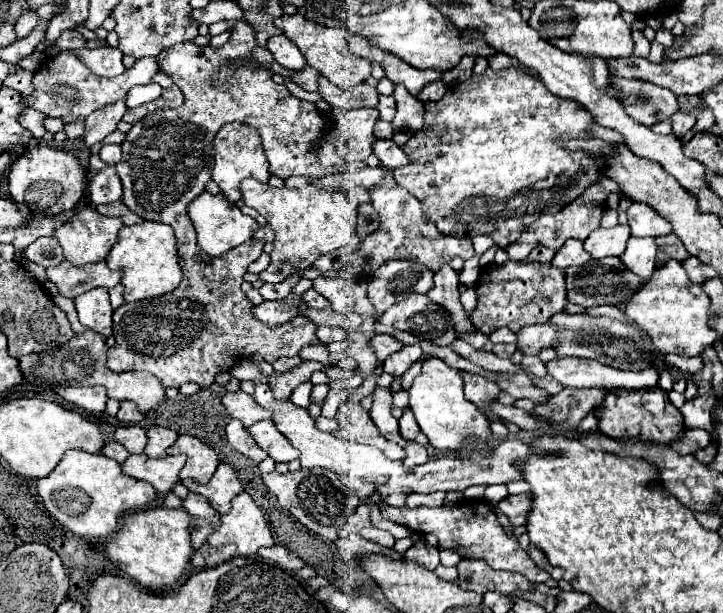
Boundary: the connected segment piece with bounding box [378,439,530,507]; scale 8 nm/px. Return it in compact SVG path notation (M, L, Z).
M506 439L500 445L496 445L494 453L478 463L464 461L464 459L432 459L426 465L418 465L412 469L396 469L396 477L390 477L382 487L378 487L378 493L384 497L388 505L402 507L406 503L406 497L412 493L432 493L432 491L464 491L468 485L490 485L490 483L508 483L514 479L520 479L520 471L516 469L516 461L528 457L530 447L516 439Z

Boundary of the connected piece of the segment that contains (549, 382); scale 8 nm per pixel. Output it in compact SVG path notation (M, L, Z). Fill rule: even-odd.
M526 373L532 382L536 385L540 385L542 389L546 389L549 395L553 396L558 394L564 387L553 377L547 375L546 377L536 377L532 374Z

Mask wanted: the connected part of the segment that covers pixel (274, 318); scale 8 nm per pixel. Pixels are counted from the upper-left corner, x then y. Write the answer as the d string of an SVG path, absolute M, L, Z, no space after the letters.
M288 295L282 301L264 301L264 303L256 305L254 315L256 315L256 319L264 321L266 325L276 327L284 321L290 321L298 313L302 303L304 303L302 295Z

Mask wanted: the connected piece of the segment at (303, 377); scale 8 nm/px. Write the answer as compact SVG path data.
M302 361L298 367L286 371L286 373L272 373L270 375L270 389L274 393L276 399L290 399L292 391L310 379L310 375L314 371L322 371L324 365L322 363L314 363L314 361Z

